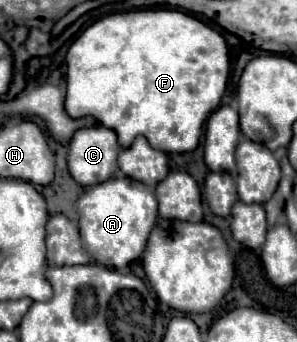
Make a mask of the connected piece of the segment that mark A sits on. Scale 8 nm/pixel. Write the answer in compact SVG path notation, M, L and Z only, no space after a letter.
M109 178L85 188L77 200L83 246L93 262L109 268L125 268L143 254L147 236L157 222L157 200L151 188L131 178Z

